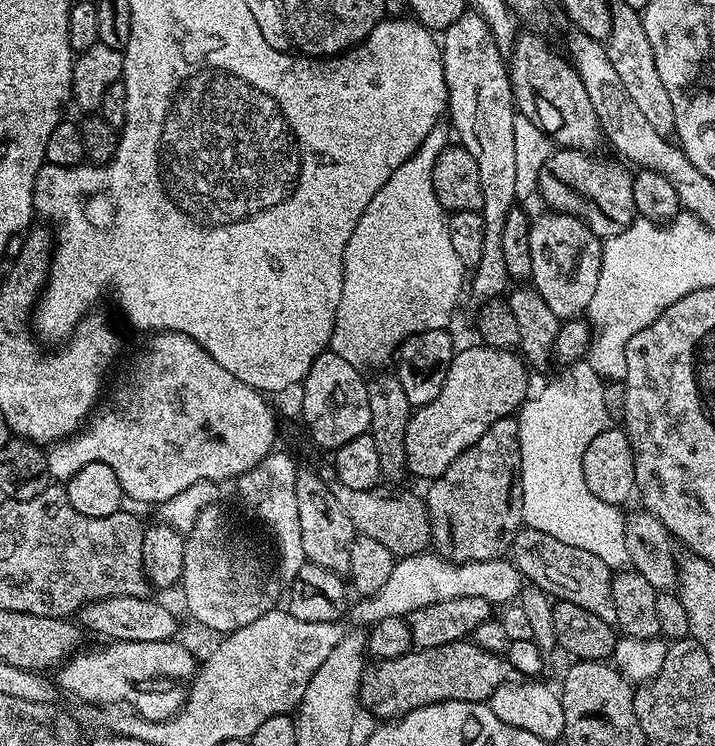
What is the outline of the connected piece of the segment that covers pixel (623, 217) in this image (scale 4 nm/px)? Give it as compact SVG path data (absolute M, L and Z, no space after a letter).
M560 148L553 151L549 160L542 166L538 196L548 203L549 209L571 213L573 211L573 188L574 191L584 194L588 199L584 204L585 213L583 212L583 215L590 221L590 227L595 236L601 238L617 236L625 232L633 220L637 219L634 206L634 186L632 185L633 173L615 159L603 164L594 157L595 155L582 152L578 148Z

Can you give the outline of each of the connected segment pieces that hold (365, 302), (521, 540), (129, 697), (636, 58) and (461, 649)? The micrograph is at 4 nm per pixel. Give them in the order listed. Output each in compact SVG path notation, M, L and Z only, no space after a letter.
M437 126L420 149L386 178L382 190L370 198L370 206L366 206L362 218L358 218L354 226L354 234L350 234L350 242L346 242L342 298L338 302L336 323L332 326L330 348L357 368L371 364L372 369L379 369L393 359L396 349L408 336L426 330L447 329L452 311L460 300L460 291L463 288L465 291L466 269L450 243L446 213L434 194L432 181L434 166L449 144L450 136L448 140L443 127Z
M525 526L514 538L510 559L531 587L540 589L556 600L574 602L574 606L582 606L582 610L598 614L602 622L615 625L616 607L614 594L611 593L614 572L606 566L606 562L602 562L602 558L598 558L598 554L578 550L578 546L566 546L566 542L558 542L558 538L542 534L542 530Z
M125 640L123 642L108 642L105 648L96 648L93 652L84 652L84 650L77 651L76 655L65 660L60 672L59 687L65 688L68 692L73 692L80 700L85 700L83 703L88 706L105 706L104 704L116 704L112 706L123 706L125 709L131 710L143 720L169 720L171 716L176 715L180 708L184 705L185 700L188 699L189 687L198 671L198 660L192 657L192 652L188 648L183 648L180 642L176 640L167 640L166 642L134 642L133 640Z
M623 2L611 5L612 25L606 41L606 49L618 78L622 78L622 86L626 86L626 94L630 94L630 102L642 110L643 116L658 130L658 134L671 137L676 131L674 126L674 106L670 106L670 94L666 94L666 86L662 86L662 78L658 74L658 66L654 66L654 52L650 40L646 38L646 30L641 13L635 12Z
M471 639L459 640L437 648L421 648L407 652L405 656L377 660L369 663L361 676L359 703L363 711L373 712L377 721L392 722L407 712L418 710L422 706L437 704L443 700L465 700L466 702L486 702L504 684L521 683L522 677L503 655L496 655L480 649Z

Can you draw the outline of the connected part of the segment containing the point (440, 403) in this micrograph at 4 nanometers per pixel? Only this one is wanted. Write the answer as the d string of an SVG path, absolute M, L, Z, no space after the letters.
M483 342L477 345L477 348L461 347L457 351L438 398L424 408L415 409L408 419L404 431L406 469L421 476L424 482L437 480L458 454L474 446L494 422L511 417L529 395L529 369L515 351L489 348Z

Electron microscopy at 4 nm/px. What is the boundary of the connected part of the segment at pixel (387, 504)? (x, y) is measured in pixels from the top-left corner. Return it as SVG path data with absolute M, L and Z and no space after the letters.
M338 479L328 480L328 489L334 498L338 498L342 510L346 510L346 518L350 518L359 535L382 542L382 546L386 546L386 550L390 550L397 558L421 555L427 549L424 547L432 544L432 523L428 517L427 503L408 492L391 492L384 487L388 486L350 490L350 486L342 486Z

